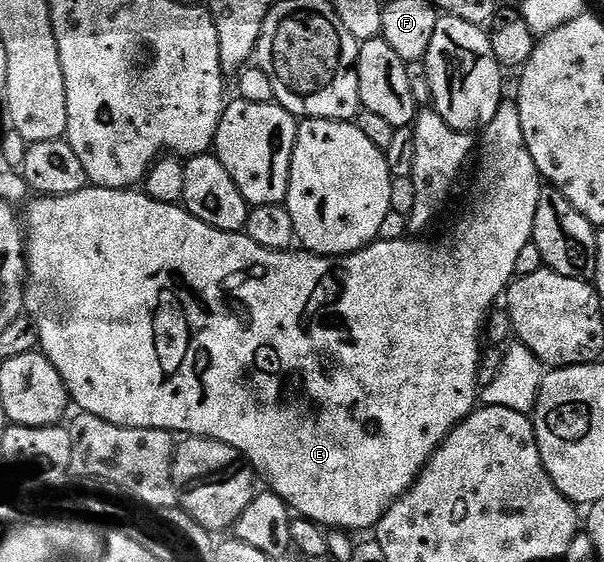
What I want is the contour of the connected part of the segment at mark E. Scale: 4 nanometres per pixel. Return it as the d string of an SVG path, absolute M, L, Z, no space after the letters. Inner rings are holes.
M504 100L504 101L503 101L503 102L502 102L502 103L501 103L501 104L500 104L500 108L496 108L496 116L492 116L492 124L488 124L488 125L487 125L487 126L486 126L486 128L485 128L485 130L483 130L483 131L481 131L481 134L480 134L480 149L479 149L479 150L478 150L478 151L477 151L477 154L476 154L476 162L477 162L477 158L478 158L478 162L479 162L479 164L480 164L480 165L482 165L482 167L480 167L480 168L479 168L479 170L478 170L478 178L479 178L479 180L480 180L480 181L482 181L482 203L480 203L480 204L479 204L479 206L478 206L478 207L476 207L476 208L475 208L475 210L474 210L474 211L472 211L472 212L471 212L471 214L470 214L470 215L468 215L468 216L467 216L467 218L462 218L462 219L460 219L460 220L459 220L459 222L458 222L458 227L456 227L456 228L455 228L455 230L454 230L454 231L452 231L452 232L451 232L451 234L450 234L450 238L446 238L446 239L444 239L444 240L443 240L443 242L421 242L421 240L420 240L420 239L418 239L418 238L421 238L421 237L418 237L418 236L405 236L405 237L402 237L402 238L400 238L400 239L384 239L384 240L375 240L375 241L373 241L373 242L371 242L371 243L370 243L370 245L369 245L369 246L365 246L365 247L364 247L364 248L363 248L363 249L362 249L362 250L358 250L358 251L357 251L357 252L356 252L356 253L355 253L355 254L340 254L340 255L337 255L337 256L327 256L327 255L324 255L324 254L312 254L312 253L309 253L309 252L307 252L307 251L306 251L306 250L305 250L305 249L302 249L302 248L291 248L291 249L288 249L288 250L269 250L269 249L268 249L268 248L260 248L260 244L256 244L256 240L252 240L252 239L251 239L251 238L249 238L249 237L248 237L248 235L247 235L247 234L246 234L246 233L244 233L244 232L243 232L243 233L240 233L240 234L229 234L229 233L228 233L228 232L220 232L220 228L212 228L212 227L211 227L211 226L209 226L209 225L208 225L208 224L204 224L204 220L196 220L196 216L192 216L192 215L191 215L191 214L190 214L190 213L188 213L188 212L187 212L187 211L186 211L186 207L185 207L185 206L183 206L183 205L181 205L181 204L175 204L175 203L173 203L173 202L157 202L157 200L156 200L156 199L154 199L154 198L152 198L152 197L149 197L149 196L147 196L147 195L146 195L146 194L145 194L145 193L142 193L142 192L139 192L139 194L134 194L134 193L138 193L138 192L127 192L127 191L126 191L126 190L125 190L125 189L123 189L123 190L104 190L104 189L101 189L101 188L87 188L87 189L85 189L85 190L81 190L81 191L80 191L80 192L76 192L76 193L75 193L75 194L69 194L69 195L68 195L68 196L64 196L64 197L63 197L63 198L48 198L48 197L45 197L45 196L38 196L38 197L35 197L35 198L34 198L34 199L33 199L33 201L31 201L31 202L30 202L30 203L29 203L29 205L27 205L27 206L26 206L26 207L25 207L25 209L26 209L26 208L27 208L27 210L26 210L26 216L25 216L25 212L24 212L24 237L25 237L25 239L26 239L26 273L27 273L27 275L26 275L26 285L25 285L25 287L24 287L24 310L25 310L25 313L26 313L26 314L27 314L27 315L28 315L28 316L29 316L29 318L30 318L30 320L31 320L31 321L32 321L32 322L33 322L33 323L34 323L34 331L36 331L36 333L37 333L37 334L38 334L38 345L39 345L39 347L40 347L40 350L41 350L41 353L43 353L43 354L45 354L45 356L46 356L46 358L47 358L47 359L48 359L48 360L52 360L52 364L53 364L53 365L54 365L54 367L55 367L55 368L56 368L56 372L60 372L60 376L61 376L61 377L62 377L62 378L63 378L63 379L64 379L64 380L65 380L65 382L66 382L66 391L67 391L67 392L69 392L69 394L70 394L70 400L71 400L71 403L73 403L73 405L74 405L74 406L75 406L75 407L77 407L77 406L78 406L78 407L77 407L77 409L78 409L78 410L79 410L79 411L81 411L81 413L84 413L84 414L91 414L91 415L92 415L92 416L100 416L100 420L108 420L108 424L116 424L116 425L117 425L117 426L123 426L123 427L124 427L124 428L156 428L156 429L157 429L157 430L169 430L169 431L171 431L171 432L173 432L173 433L174 433L174 434L175 434L175 435L178 435L178 436L193 436L193 437L195 437L195 438L211 438L211 439L212 439L212 440L216 440L216 441L217 441L217 442L223 442L223 443L224 443L224 444L228 444L228 445L229 445L229 446L231 446L231 447L232 447L232 448L236 448L236 449L237 449L237 450L239 450L239 451L240 451L240 452L241 452L241 454L242 454L242 455L244 455L244 457L246 457L246 459L248 459L248 460L249 460L249 461L250 461L250 465L251 465L251 466L253 466L253 467L254 467L254 469L255 469L255 471L257 471L257 473L258 473L258 474L259 474L259 475L261 475L261 477L262 477L262 474L263 474L263 476L264 476L264 477L266 477L266 483L265 483L265 485L266 485L266 486L267 486L267 487L269 487L269 489L271 489L271 490L273 490L273 491L274 491L274 493L275 493L275 494L278 494L278 495L279 495L279 496L280 496L280 497L282 497L282 499L283 499L283 500L285 500L285 501L286 501L286 504L287 504L287 506L289 506L289 507L290 507L290 509L291 509L291 511L293 511L293 513L294 513L294 514L295 514L295 515L298 515L298 516L301 516L301 517L303 517L303 518L310 518L310 519L311 519L311 520L313 520L313 522L316 522L316 523L318 523L318 525L319 525L319 526L321 526L321 527L323 527L323 528L332 528L332 527L336 527L336 528L339 528L339 529L341 529L341 530L345 530L345 531L347 531L347 532L355 532L355 531L354 531L354 530L366 530L366 529L368 529L368 528L369 528L369 526L370 526L370 529L371 529L371 528L374 528L374 527L377 527L377 525L378 525L378 522L379 522L379 520L380 520L380 519L382 519L382 514L383 514L383 513L384 513L384 512L385 512L385 510L386 510L386 509L387 509L387 507L389 507L389 506L390 506L390 503L391 503L391 502L395 502L395 500L397 500L397 498L398 498L398 497L399 497L399 496L400 496L400 495L402 495L402 493L404 493L404 491L405 491L405 490L409 490L409 488L410 488L410 485L411 485L411 484L413 484L413 482L414 482L414 481L416 481L416 479L418 479L418 473L420 473L420 472L421 472L421 471L422 471L422 470L423 470L423 469L424 469L424 468L425 468L425 467L426 467L426 461L427 461L427 460L429 460L429 458L431 458L431 457L432 457L432 456L433 456L433 455L434 455L434 451L435 451L435 450L437 450L437 448L438 448L438 446L439 446L439 445L440 445L440 444L441 444L441 442L442 442L442 441L444 441L444 439L445 439L445 438L446 438L446 437L447 437L447 435L449 435L449 434L450 434L450 433L451 433L451 431L453 431L453 430L454 430L454 429L455 429L455 428L456 428L456 427L457 427L457 426L458 426L458 425L459 425L459 424L460 424L460 423L461 423L461 422L462 422L462 421L463 421L463 420L464 420L464 419L466 419L466 417L468 417L468 415L469 415L469 414L471 414L471 412L473 412L473 410L474 410L474 409L476 409L476 403L477 403L477 402L478 402L478 401L479 401L479 398L480 398L480 381L479 381L479 382L478 382L478 365L480 365L480 364L481 364L481 362L482 362L482 336L483 336L483 340L484 340L484 331L485 331L485 330L486 330L486 329L487 329L487 326L488 326L488 319L489 319L489 318L490 318L490 316L491 316L491 313L492 313L492 311L493 311L493 310L494 310L494 309L495 309L495 306L496 306L496 305L494 305L494 301L496 301L496 300L497 300L497 298L498 298L498 301L499 301L499 299L501 299L501 298L502 298L502 297L503 297L503 295L505 295L505 293L506 293L506 291L507 291L507 289L508 289L508 287L509 287L509 285L510 285L510 283L511 283L511 282L513 282L513 281L514 281L514 279L515 279L515 277L516 277L516 275L515 275L515 272L514 272L514 269L515 269L515 268L516 268L516 260L517 260L517 259L518 259L518 258L519 258L519 257L520 257L520 251L521 251L521 250L522 250L522 249L524 249L524 244L528 244L528 243L529 243L529 242L531 242L531 241L532 241L532 239L533 239L533 236L534 236L534 225L535 225L535 224L536 224L536 204L540 204L540 196L541 196L541 195L542 195L542 192L543 192L543 189L544 189L544 179L543 179L543 177L542 177L542 175L541 175L541 174L539 174L539 172L538 172L538 169L537 169L537 168L536 168L536 160L532 160L532 152L528 152L528 144L524 144L524 128L520 128L520 108L519 108L519 107L518 107L518 103L517 103L517 101L514 101L514 100Z

